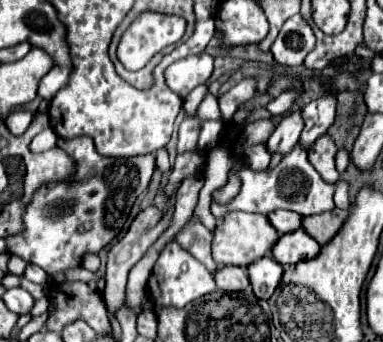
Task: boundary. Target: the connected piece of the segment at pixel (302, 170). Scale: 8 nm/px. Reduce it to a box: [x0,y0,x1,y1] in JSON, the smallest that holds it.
[211,145,335,221]

